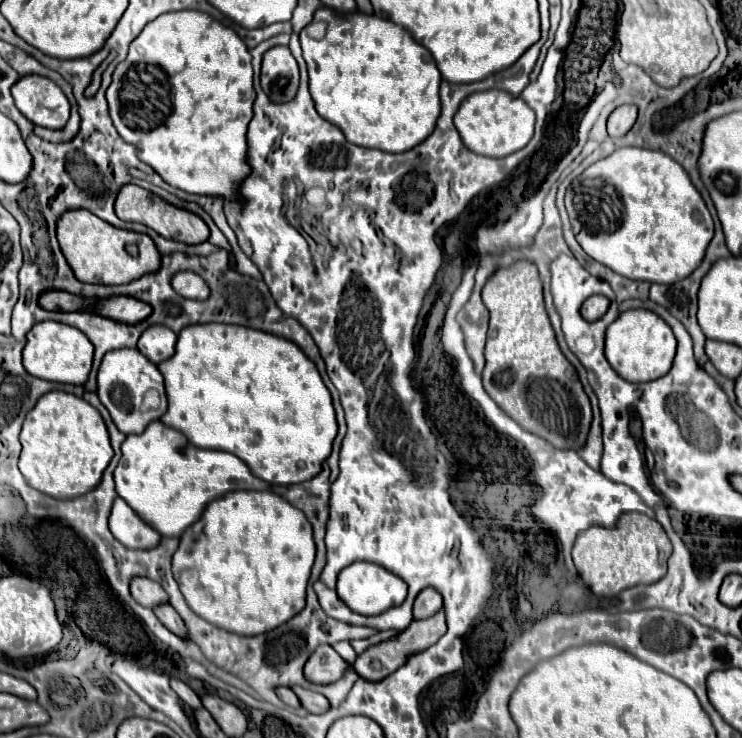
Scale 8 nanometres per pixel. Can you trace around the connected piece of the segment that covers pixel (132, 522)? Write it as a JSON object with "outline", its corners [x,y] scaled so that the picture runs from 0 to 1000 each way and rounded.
{"outline":[[[155,675],[147,699],[147,718],[166,740],[182,745],[201,745],[217,734],[217,724],[201,715],[201,710],[195,710],[166,675]]]}

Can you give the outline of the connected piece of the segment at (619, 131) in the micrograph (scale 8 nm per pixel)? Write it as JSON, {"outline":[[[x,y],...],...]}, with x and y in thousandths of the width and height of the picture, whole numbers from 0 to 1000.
{"outline":[[[834,144],[821,157],[821,165],[818,165],[821,184],[826,184],[826,187],[842,184],[850,176],[850,171],[856,168],[856,160],[858,160],[858,146],[856,144]]]}

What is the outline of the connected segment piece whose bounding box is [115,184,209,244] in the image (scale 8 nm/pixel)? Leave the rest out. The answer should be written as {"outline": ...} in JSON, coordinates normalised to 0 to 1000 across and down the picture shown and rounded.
{"outline":[[[171,249],[171,252],[163,255],[163,260],[160,260],[158,271],[155,271],[155,287],[168,301],[195,304],[195,306],[206,309],[212,317],[217,317],[220,322],[239,325],[239,328],[247,328],[247,331],[271,331],[271,328],[276,328],[282,322],[282,309],[268,293],[263,293],[260,287],[252,287],[252,285],[236,282],[228,274],[209,266],[206,260],[193,257],[187,252],[179,252],[179,249]]]}

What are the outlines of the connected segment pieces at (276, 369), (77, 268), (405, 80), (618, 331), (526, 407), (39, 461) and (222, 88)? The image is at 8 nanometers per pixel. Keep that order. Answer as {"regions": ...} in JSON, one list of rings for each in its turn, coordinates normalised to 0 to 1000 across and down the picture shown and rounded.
{"regions":[[[[263,439],[241,450],[236,480],[214,493],[222,512],[228,556],[220,575],[239,580],[268,607],[298,607],[325,621],[341,645],[365,656],[406,656],[433,640],[454,591],[454,569],[446,534],[425,493],[400,466],[352,447],[306,439]]],[[[117,285],[88,287],[77,301],[77,322],[96,366],[109,382],[163,388],[212,369],[217,360],[217,344],[198,317],[155,309]]],[[[430,11],[422,27],[441,30],[438,49],[433,54],[425,54],[414,46],[414,41],[408,41],[403,51],[408,79],[416,95],[416,125],[425,138],[425,149],[430,152],[433,160],[460,173],[465,187],[478,198],[505,201],[530,209],[551,206],[551,201],[567,195],[573,184],[584,182],[594,152],[592,138],[594,100],[586,89],[581,70],[573,62],[562,60],[546,38],[524,27],[495,22],[487,16],[460,22],[443,11]]],[[[869,417],[837,423],[834,431],[821,439],[815,455],[815,482],[829,504],[848,518],[877,518],[896,509],[904,501],[910,485],[912,461],[904,444],[883,425]]],[[[702,352],[686,363],[673,363],[651,390],[651,412],[662,425],[656,466],[654,466],[654,499],[651,499],[654,531],[667,542],[667,547],[675,556],[681,556],[710,585],[729,591],[743,604],[756,610],[786,607],[799,569],[794,537],[788,534],[786,520],[780,518],[775,499],[753,474],[748,450],[743,444],[743,436],[732,415],[732,390],[724,371],[724,360],[718,360],[718,355]]],[[[80,528],[55,537],[34,566],[26,596],[31,604],[26,637],[36,656],[77,678],[96,678],[123,667],[136,653],[139,637],[152,621],[152,607],[136,561],[112,539]]],[[[241,14],[241,16],[225,16],[217,19],[214,24],[209,24],[206,30],[201,30],[193,43],[177,57],[174,62],[174,73],[171,79],[155,92],[152,98],[152,111],[144,119],[144,138],[147,138],[147,157],[158,173],[158,179],[163,182],[163,187],[168,187],[174,195],[179,195],[187,206],[187,217],[201,222],[225,249],[255,260],[255,263],[268,263],[268,266],[290,266],[290,268],[301,268],[301,271],[317,271],[325,268],[322,266],[322,255],[325,247],[336,238],[338,225],[336,225],[336,198],[333,198],[333,171],[338,165],[341,157],[341,136],[344,136],[344,122],[341,122],[341,92],[338,92],[338,73],[330,62],[330,57],[311,41],[303,38],[301,33],[295,33],[292,27],[287,27],[279,19],[271,16],[260,16],[260,14]]]]}

